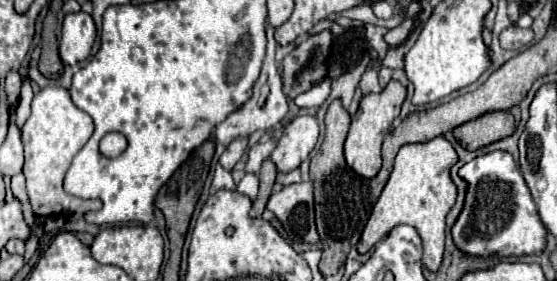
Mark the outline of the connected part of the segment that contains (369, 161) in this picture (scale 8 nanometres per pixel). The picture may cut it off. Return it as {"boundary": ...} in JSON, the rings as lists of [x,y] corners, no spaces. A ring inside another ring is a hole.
{"boundary":[[[390,81],[380,93],[368,93],[362,97],[360,107],[356,115],[352,117],[352,125],[344,143],[344,157],[350,169],[354,169],[362,177],[374,177],[380,171],[382,159],[380,159],[380,145],[390,129],[392,121],[400,115],[400,107],[406,99],[406,87],[400,81]]]}

